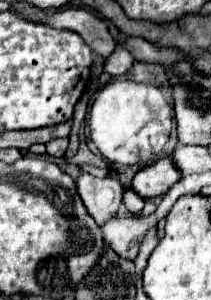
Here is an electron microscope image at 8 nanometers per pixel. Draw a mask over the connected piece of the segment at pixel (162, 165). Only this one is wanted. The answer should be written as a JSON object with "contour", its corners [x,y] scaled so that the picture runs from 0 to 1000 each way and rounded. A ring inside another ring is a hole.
{"contour":[[[810,520],[744,533],[725,553],[687,553],[678,567],[649,573],[649,587],[630,593],[621,627],[678,660],[735,660],[735,653],[773,653],[839,600],[848,600],[848,573],[829,567],[829,553],[810,553]]]}

